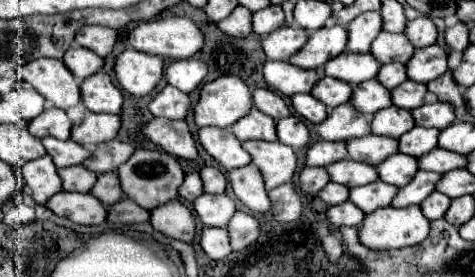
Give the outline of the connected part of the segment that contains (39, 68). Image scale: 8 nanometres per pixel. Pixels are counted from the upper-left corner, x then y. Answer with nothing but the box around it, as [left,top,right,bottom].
[19,58,83,110]

